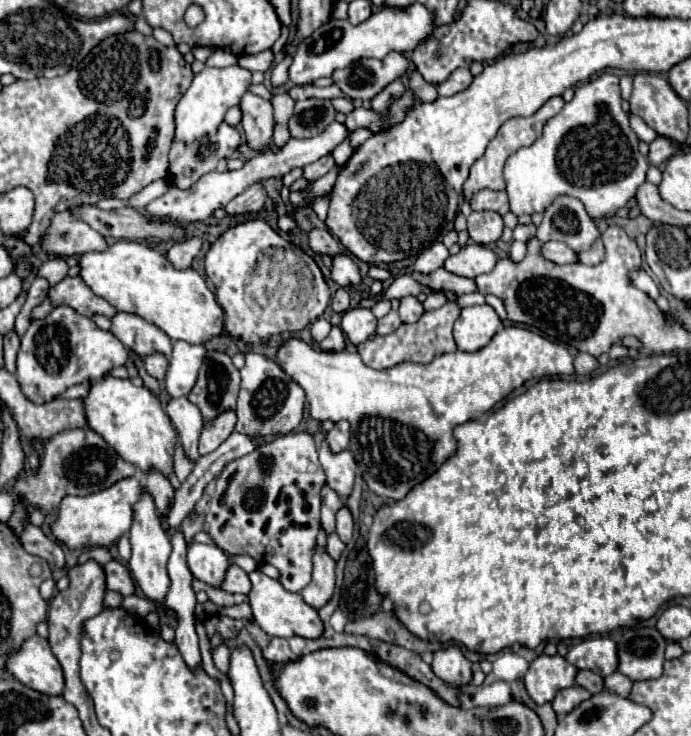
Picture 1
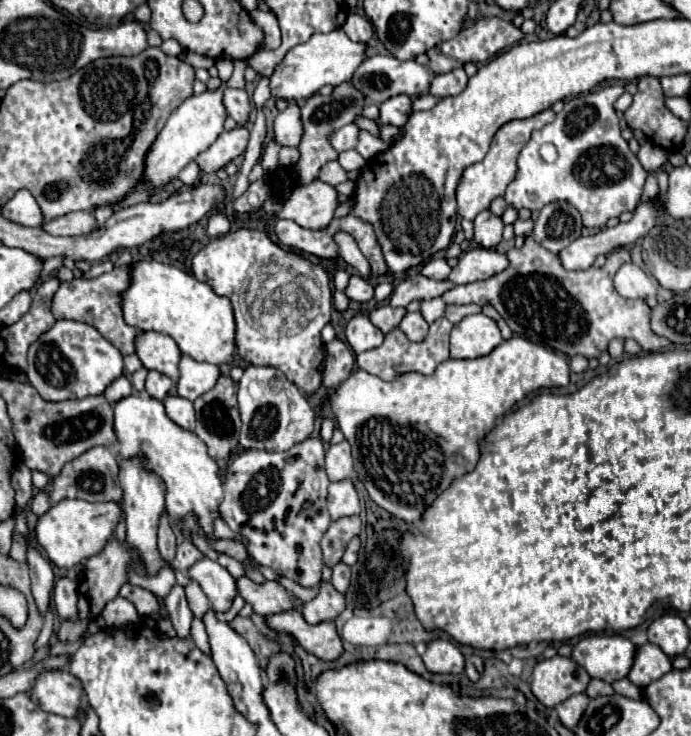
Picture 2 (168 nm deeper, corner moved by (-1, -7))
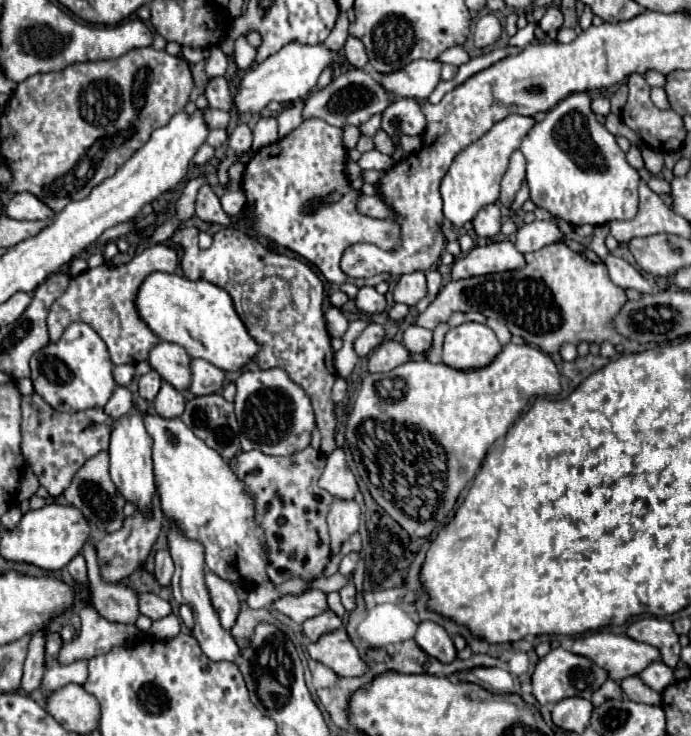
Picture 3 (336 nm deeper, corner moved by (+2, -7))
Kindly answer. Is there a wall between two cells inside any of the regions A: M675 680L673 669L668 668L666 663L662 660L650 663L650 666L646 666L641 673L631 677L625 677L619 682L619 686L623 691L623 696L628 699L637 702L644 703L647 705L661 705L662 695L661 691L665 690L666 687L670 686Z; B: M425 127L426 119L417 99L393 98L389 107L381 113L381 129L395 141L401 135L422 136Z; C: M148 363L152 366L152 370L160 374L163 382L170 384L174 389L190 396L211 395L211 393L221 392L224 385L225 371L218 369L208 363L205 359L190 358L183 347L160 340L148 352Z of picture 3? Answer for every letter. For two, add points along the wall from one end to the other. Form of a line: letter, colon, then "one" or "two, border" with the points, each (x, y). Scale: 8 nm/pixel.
A: two, border (636, 676), (647, 686), (660, 693)
B: one
C: two, border (191, 358), (188, 366), (190, 382), (186, 389), (187, 392)

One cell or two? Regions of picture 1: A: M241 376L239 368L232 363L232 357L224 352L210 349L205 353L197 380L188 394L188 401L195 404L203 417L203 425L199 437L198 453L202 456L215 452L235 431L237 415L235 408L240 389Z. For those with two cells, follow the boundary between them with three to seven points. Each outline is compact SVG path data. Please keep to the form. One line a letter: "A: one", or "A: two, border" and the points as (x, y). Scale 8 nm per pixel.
A: two, border (234, 409), (224, 409), (209, 420), (203, 419)

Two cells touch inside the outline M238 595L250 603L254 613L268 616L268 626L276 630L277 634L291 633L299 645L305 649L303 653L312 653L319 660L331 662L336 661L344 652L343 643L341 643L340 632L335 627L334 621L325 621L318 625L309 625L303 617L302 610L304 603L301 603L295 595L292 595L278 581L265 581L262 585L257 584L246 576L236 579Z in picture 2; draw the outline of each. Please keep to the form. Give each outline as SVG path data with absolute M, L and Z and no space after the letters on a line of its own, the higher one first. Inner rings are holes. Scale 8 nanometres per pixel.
M242 576L240 579L236 579L238 587L238 595L241 595L245 599L246 603L250 603L254 613L258 615L275 615L284 613L286 611L297 610L302 612L304 603L301 603L295 595L292 595L281 585L278 581L265 581L262 585L257 584L246 576Z
M297 610L268 616L268 626L277 634L291 633L299 645L305 649L303 653L312 653L319 660L336 661L344 652L340 632L334 621L325 621L318 625L309 625L302 612Z

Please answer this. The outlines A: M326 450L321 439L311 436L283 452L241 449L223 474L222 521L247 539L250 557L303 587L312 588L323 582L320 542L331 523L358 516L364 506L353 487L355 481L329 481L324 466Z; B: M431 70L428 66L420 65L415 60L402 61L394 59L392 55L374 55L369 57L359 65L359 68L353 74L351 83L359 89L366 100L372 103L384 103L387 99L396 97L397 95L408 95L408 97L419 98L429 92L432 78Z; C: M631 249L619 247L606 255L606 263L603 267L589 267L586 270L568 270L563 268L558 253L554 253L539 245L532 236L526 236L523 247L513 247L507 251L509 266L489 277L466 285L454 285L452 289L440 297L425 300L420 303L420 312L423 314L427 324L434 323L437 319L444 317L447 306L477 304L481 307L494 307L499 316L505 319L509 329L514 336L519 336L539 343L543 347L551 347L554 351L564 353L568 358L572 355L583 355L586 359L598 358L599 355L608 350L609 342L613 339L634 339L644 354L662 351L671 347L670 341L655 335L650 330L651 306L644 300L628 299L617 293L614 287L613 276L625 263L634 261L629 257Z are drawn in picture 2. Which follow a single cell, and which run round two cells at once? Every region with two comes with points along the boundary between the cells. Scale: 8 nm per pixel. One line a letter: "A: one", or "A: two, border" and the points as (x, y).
A: two, border (330, 482), (327, 487), (325, 503), (332, 521)
B: one
C: one

